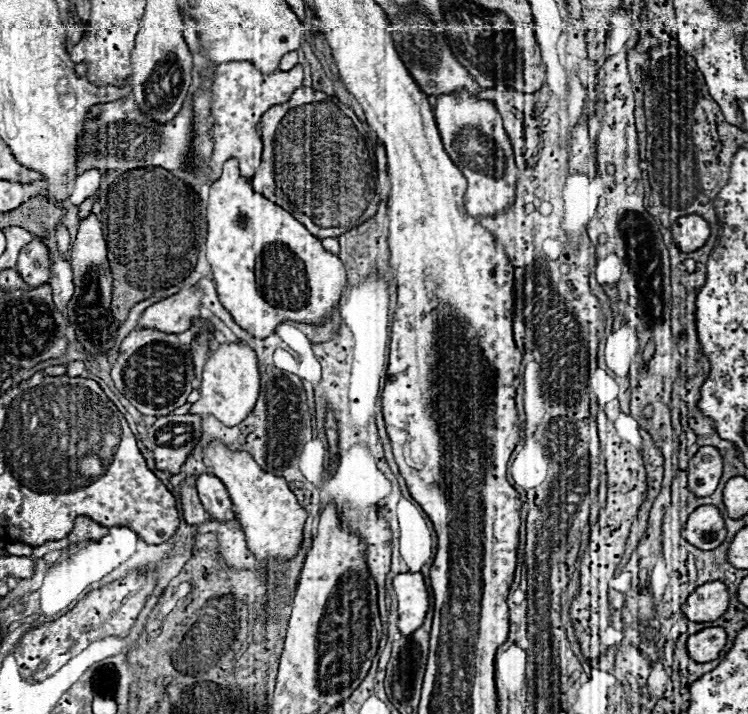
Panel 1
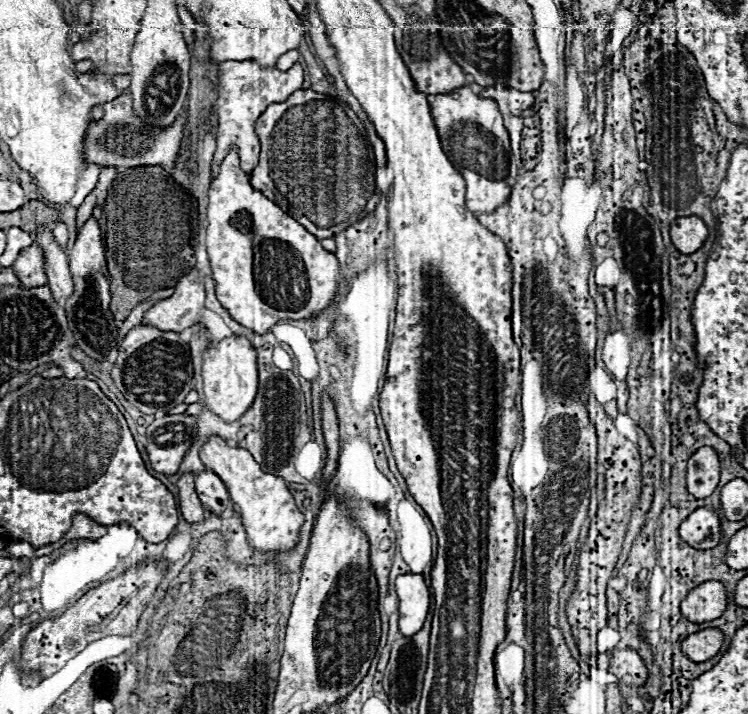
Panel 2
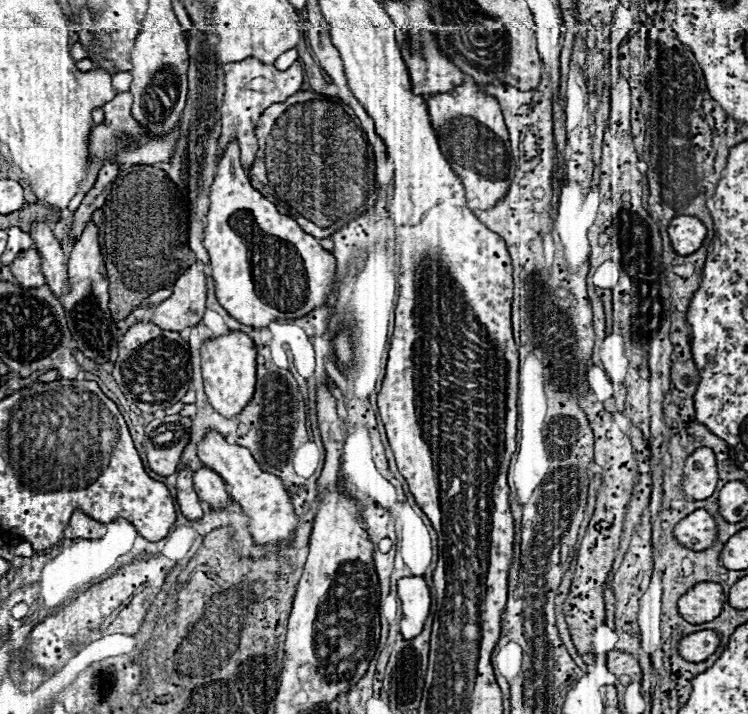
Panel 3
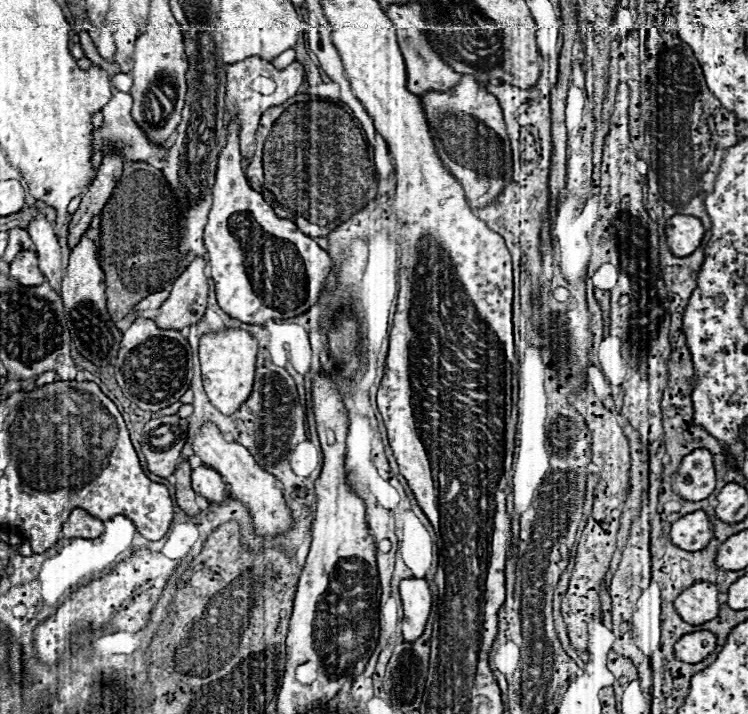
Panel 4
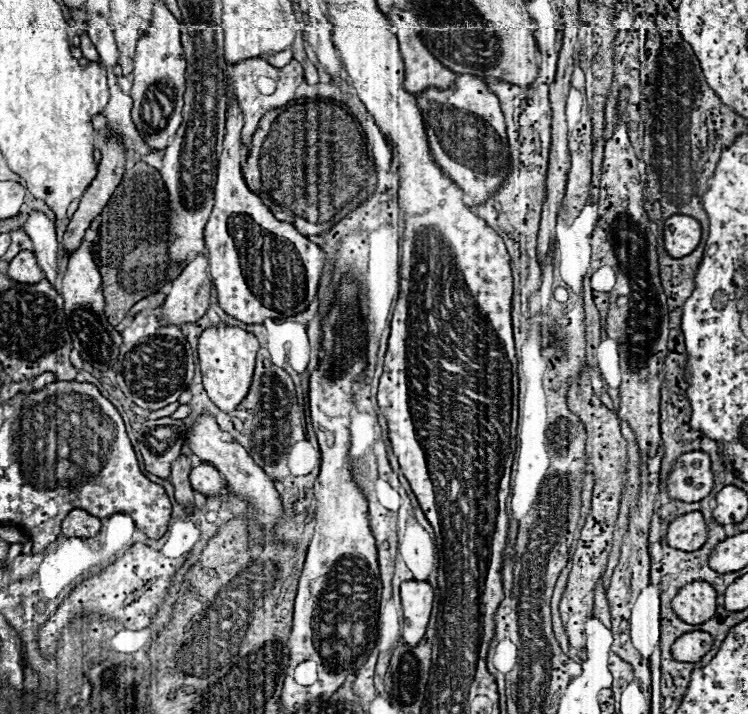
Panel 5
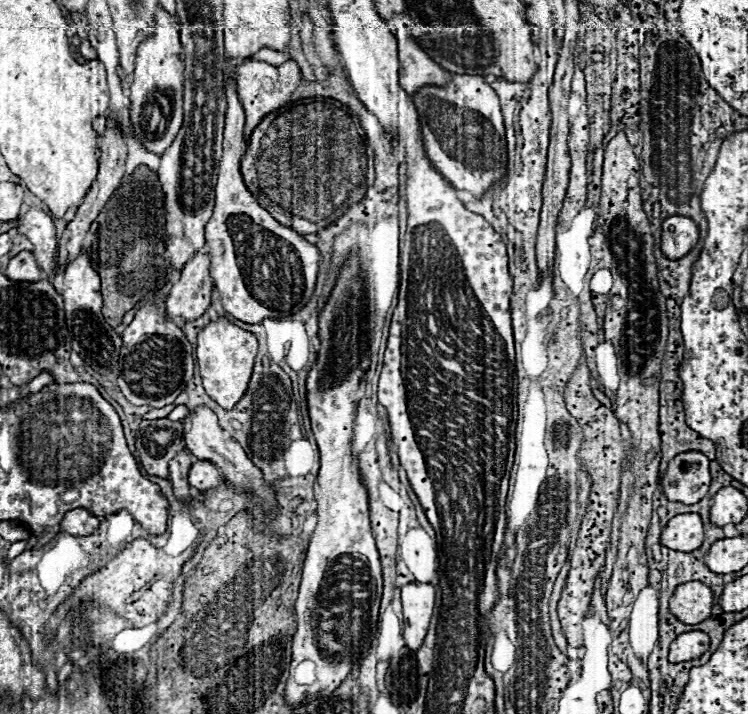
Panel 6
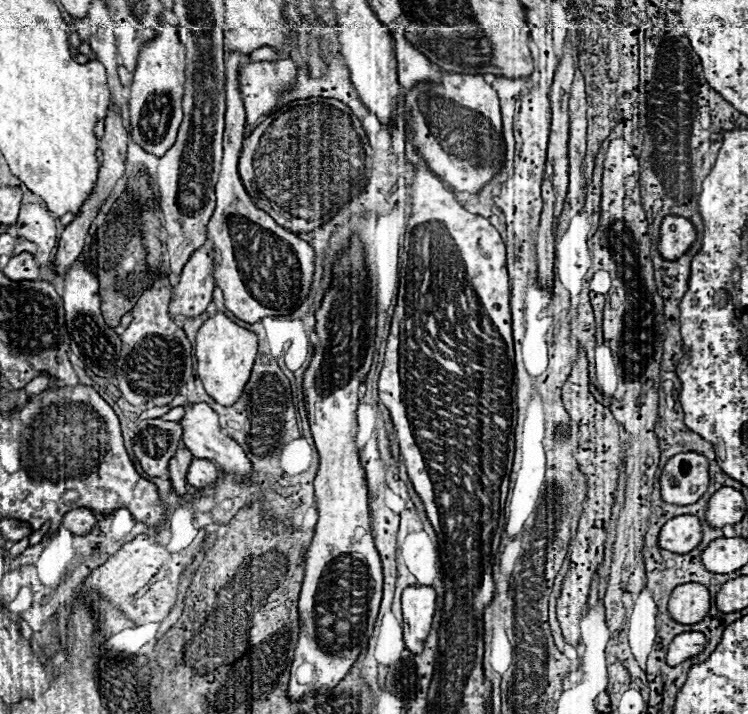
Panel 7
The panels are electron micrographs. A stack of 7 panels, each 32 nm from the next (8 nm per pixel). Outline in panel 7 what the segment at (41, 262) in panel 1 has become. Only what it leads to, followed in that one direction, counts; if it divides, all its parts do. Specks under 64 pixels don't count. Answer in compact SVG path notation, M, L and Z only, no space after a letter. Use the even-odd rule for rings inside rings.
M22 252L18 256L12 256L2 272L10 280L36 280L38 278L38 264L34 262L32 254Z

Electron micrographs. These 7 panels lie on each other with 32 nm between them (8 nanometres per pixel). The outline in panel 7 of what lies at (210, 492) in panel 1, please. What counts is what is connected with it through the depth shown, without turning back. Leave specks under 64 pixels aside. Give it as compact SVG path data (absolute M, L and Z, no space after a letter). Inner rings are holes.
M194 458L188 468L188 484L194 488L206 488L212 486L218 478L218 468L210 460Z

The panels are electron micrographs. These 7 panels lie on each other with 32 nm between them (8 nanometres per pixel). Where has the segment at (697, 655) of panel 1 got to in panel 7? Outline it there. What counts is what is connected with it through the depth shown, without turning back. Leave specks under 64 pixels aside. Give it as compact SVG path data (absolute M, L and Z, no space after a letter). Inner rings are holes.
M682 632L670 642L666 652L666 664L668 666L682 664L684 660L702 652L704 646L706 646L706 638L702 632Z

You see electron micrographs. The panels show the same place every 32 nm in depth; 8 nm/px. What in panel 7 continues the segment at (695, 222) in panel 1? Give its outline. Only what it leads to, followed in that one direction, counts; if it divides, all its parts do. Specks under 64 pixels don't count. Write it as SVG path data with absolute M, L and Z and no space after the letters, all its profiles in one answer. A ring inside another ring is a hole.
M666 216L660 224L658 252L664 260L676 260L682 256L696 240L696 230L690 220L682 216Z

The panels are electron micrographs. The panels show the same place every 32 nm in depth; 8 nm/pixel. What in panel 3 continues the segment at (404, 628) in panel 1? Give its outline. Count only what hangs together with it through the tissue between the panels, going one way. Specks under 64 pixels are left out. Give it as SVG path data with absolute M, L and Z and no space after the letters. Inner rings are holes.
M408 576L398 580L398 596L402 600L402 636L406 640L414 640L428 618L430 612L430 590L424 578Z

